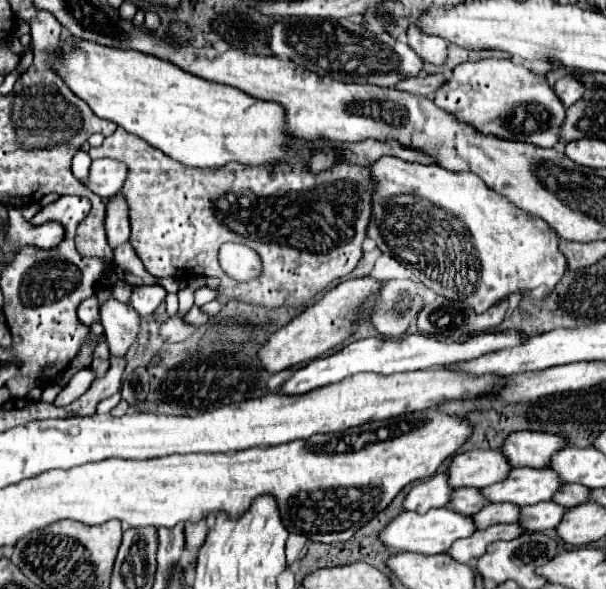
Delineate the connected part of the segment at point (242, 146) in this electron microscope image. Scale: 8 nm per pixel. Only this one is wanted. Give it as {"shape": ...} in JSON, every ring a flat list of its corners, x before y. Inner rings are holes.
{"shape":[[64,37,60,43,62,47,54,51,56,59,50,63,50,67,62,81,66,81,72,93,84,99,98,117,114,121,116,125,148,141,152,147,164,151,168,157,188,167,222,167,228,161,260,165,288,159,290,137,284,133,284,109,278,103,252,99,236,87,210,83,188,71,182,71,168,61,138,53,134,49,124,51,84,39,74,39,72,47,68,47]]}

